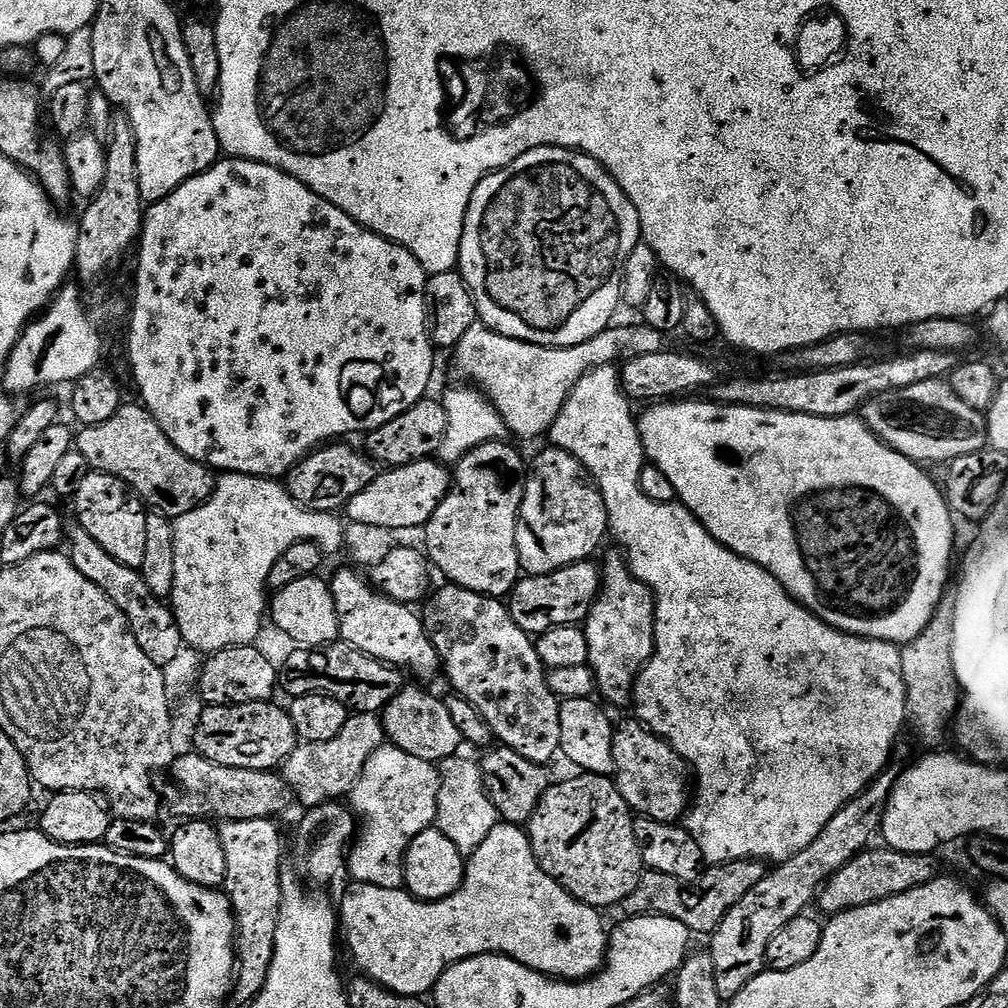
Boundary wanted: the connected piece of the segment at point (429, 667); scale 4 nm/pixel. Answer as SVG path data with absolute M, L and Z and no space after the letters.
M336 572L330 576L332 593L334 594L334 606L338 612L338 626L340 627L340 640L349 644L351 648L357 648L362 654L366 654L375 660L401 670L413 672L416 676L428 680L432 675L441 671L440 659L430 642L430 638L424 629L423 619L411 612L413 610L407 603L400 603L390 597L381 594L367 579L364 580L356 572Z

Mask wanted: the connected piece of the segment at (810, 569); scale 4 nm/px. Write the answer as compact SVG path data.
M676 398L671 402L656 402L648 408L644 413L639 413L638 423L640 425L640 437L642 438L642 446L644 447L645 457L654 465L658 466L658 470L662 470L662 474L666 474L666 478L670 478L670 486L674 486L676 491L676 500L681 504L685 504L687 508L696 515L700 525L709 532L710 535L718 542L725 544L730 550L734 550L734 554L738 554L742 558L746 558L750 562L754 562L758 566L762 566L762 570L766 570L777 582L787 590L792 597L796 599L796 603L803 606L806 610L810 610L824 624L829 624L832 628L837 628L840 632L845 632L851 636L861 636L867 640L884 640L888 644L903 646L908 644L914 638L918 638L922 634L922 630L929 623L932 616L935 615L936 609L939 607L938 600L942 596L946 580L950 578L950 568L948 566L952 558L952 520L953 513L950 511L948 501L944 499L944 493L941 485L936 484L923 472L921 465L917 461L906 458L902 453L896 452L891 446L884 443L879 436L874 435L868 429L863 419L857 418L855 415L839 416L838 418L814 418L806 414L790 414L789 412L771 412L770 410L762 410L761 408L747 408L746 406L738 406L737 404L717 404L704 400L694 400L698 398Z

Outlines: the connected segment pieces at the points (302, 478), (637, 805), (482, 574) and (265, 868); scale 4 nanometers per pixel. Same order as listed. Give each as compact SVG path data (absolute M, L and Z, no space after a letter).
M332 442L327 446L321 446L309 452L288 471L286 487L290 498L294 498L298 506L315 512L339 513L347 509L354 494L366 490L366 486L374 482L378 475L377 465L363 451L355 452L348 444L351 443Z
M635 718L615 725L612 749L616 788L633 813L649 820L677 823L690 804L690 772L679 754L662 737L655 736Z
M495 440L465 454L454 466L451 490L446 494L446 498L442 498L438 510L434 510L434 514L424 525L424 552L431 567L435 571L437 568L445 576L444 580L449 584L456 584L459 588L497 598L507 597L522 576L515 534L516 524L520 520L520 507L523 504L526 467L524 468L524 460L520 457L519 450L511 448L510 445L511 443Z
M225 820L219 825L220 837L222 838L222 850L226 850L226 874L224 875L223 887L228 893L228 901L232 904L232 910L236 913L236 970L234 983L230 993L231 1003L251 1005L252 1000L266 986L266 974L270 974L270 962L274 958L274 930L278 926L280 917L280 903L282 902L282 890L280 889L280 832L276 829L277 821L271 820Z

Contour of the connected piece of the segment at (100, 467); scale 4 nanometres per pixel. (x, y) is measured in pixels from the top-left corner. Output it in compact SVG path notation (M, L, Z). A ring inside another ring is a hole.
M125 402L114 418L98 422L98 426L81 427L74 436L75 451L90 462L92 471L110 474L129 484L149 509L169 518L190 514L190 510L202 506L214 494L217 473L182 454L182 450L166 438L162 426L158 426L143 403L135 403Z

